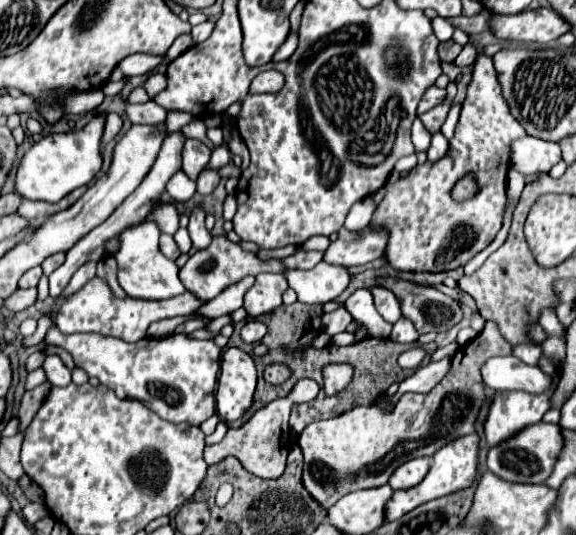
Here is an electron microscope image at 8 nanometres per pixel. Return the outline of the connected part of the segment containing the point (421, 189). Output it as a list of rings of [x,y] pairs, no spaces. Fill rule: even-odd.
[[[477,46],[477,50],[479,56],[473,68],[473,80],[467,88],[449,152],[439,162],[425,162],[417,166],[417,170],[411,170],[407,178],[387,184],[387,194],[369,222],[371,228],[387,232],[385,258],[387,264],[399,272],[447,272],[465,266],[493,242],[501,228],[511,144],[527,136],[527,132],[519,120],[511,116],[503,100],[493,60],[483,54],[483,48]],[[459,168],[475,168],[479,180],[479,194],[461,204],[453,202],[449,196],[457,174],[461,174]]]

